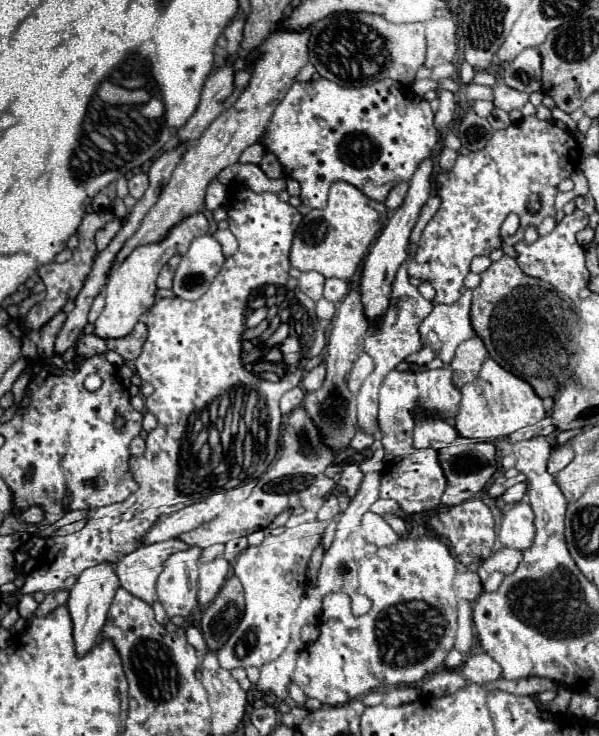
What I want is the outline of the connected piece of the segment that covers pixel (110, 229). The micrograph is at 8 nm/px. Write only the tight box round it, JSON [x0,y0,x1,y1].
[96,216,122,254]

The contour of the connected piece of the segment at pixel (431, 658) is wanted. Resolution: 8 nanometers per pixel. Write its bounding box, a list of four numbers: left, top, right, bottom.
[292,536,458,706]

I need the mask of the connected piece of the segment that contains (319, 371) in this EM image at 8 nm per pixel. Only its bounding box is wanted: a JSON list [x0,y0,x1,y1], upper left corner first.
[302,364,326,390]

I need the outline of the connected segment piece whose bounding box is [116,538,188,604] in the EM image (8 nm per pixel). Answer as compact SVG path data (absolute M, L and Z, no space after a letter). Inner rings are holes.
M174 538L156 544L144 544L132 554L124 556L116 564L120 586L148 604L156 602L156 578L162 572L162 564L172 552L178 552L180 548L188 548L188 544L176 542Z

